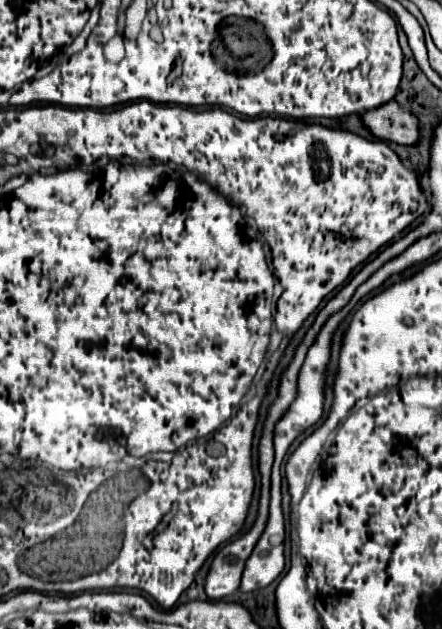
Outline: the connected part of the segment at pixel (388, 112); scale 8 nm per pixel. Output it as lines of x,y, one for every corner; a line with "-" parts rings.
394,100
364,112
362,124
372,132
378,140
388,140
396,144
414,144
418,140
418,120
402,110

